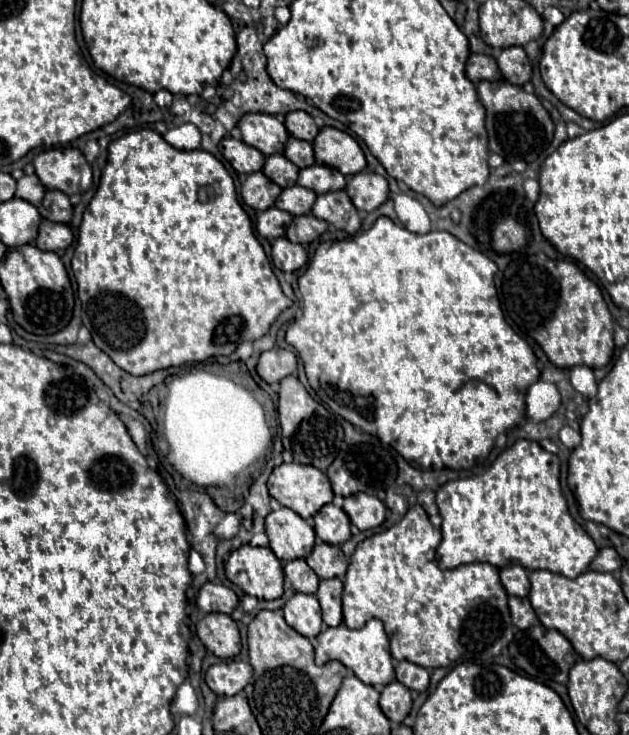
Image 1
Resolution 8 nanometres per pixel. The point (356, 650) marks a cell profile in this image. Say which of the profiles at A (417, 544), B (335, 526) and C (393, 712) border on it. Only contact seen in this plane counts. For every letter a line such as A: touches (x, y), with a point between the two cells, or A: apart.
A: touches (383, 629)
B: apart
C: touches (387, 684)

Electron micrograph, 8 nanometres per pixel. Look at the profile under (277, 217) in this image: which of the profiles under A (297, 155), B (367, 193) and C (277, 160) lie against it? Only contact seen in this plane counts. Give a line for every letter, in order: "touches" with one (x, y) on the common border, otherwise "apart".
A: apart
B: apart
C: apart

